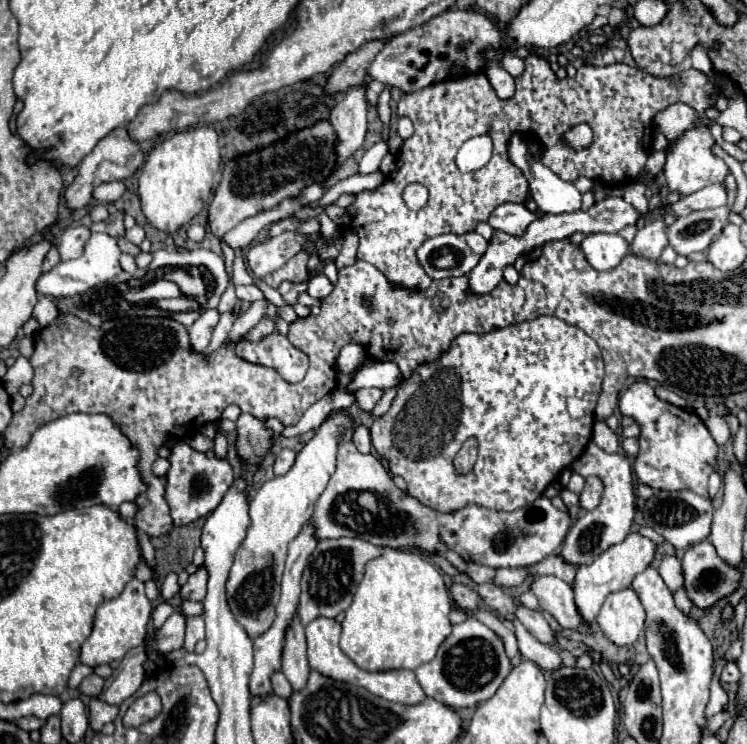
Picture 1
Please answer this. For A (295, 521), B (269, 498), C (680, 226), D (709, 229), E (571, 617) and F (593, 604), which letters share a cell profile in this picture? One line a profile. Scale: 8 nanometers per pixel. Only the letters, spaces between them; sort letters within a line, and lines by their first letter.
A B
C D
E
F

